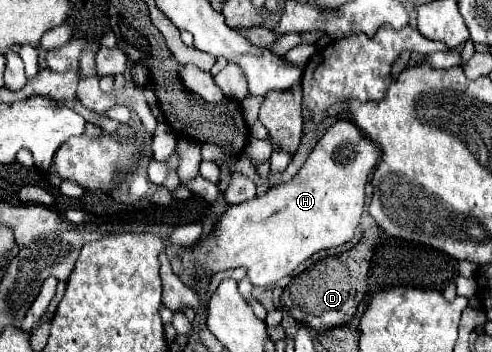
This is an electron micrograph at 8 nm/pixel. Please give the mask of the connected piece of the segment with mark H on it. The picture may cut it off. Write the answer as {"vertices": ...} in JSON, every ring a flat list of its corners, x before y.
{"vertices":[[350,120,334,122,290,182,270,188,260,198,252,198,242,204,230,206,228,212,220,216,216,224,216,234,208,234,206,240,202,240,194,246,194,250,188,250,184,254,186,272,194,274,200,266,202,270,206,270,206,276,210,278,214,272,244,266,248,268,248,278,254,286,272,286,284,276,288,276,298,264,306,262,312,254,348,242,354,236,356,226,360,222,364,208,364,186,378,162,378,156,378,148,370,144,370,140]]}

